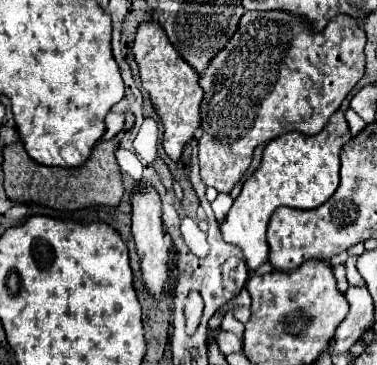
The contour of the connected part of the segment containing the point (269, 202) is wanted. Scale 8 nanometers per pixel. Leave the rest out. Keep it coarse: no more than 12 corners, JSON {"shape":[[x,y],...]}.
{"shape":[[336,112],[314,136],[274,138],[220,232],[250,270],[268,262],[280,206],[310,210],[338,188],[350,142]]}

